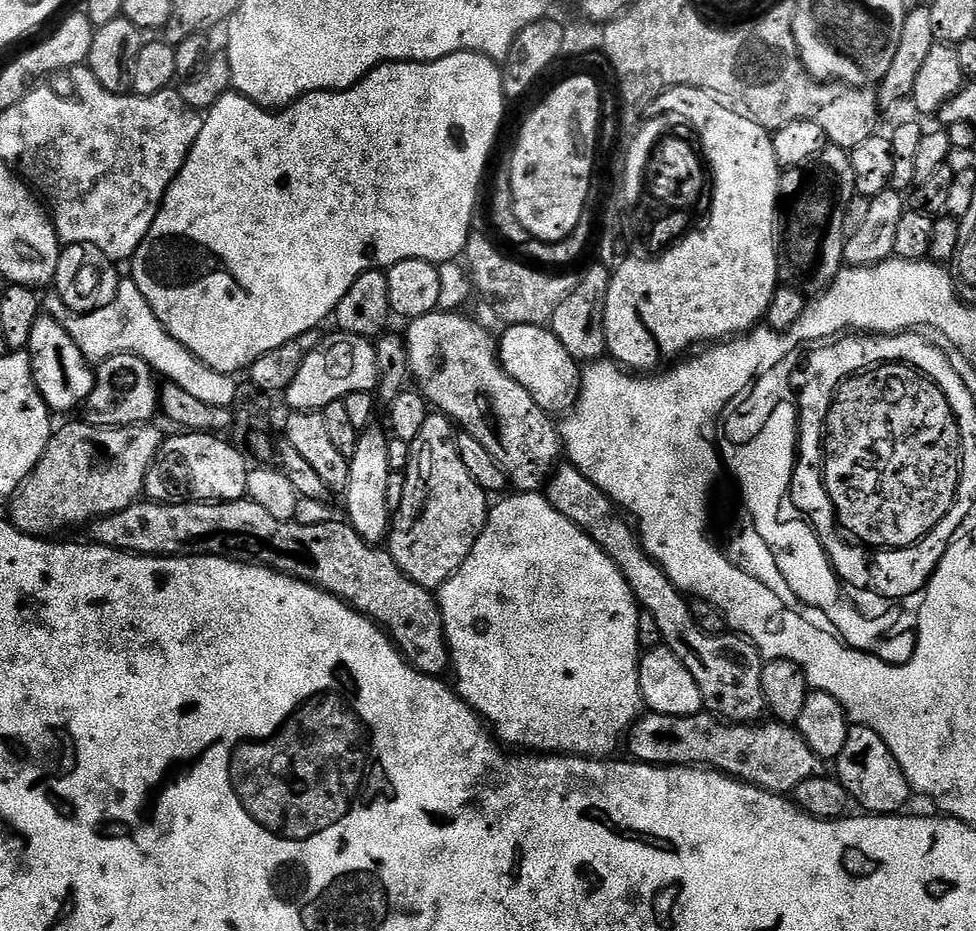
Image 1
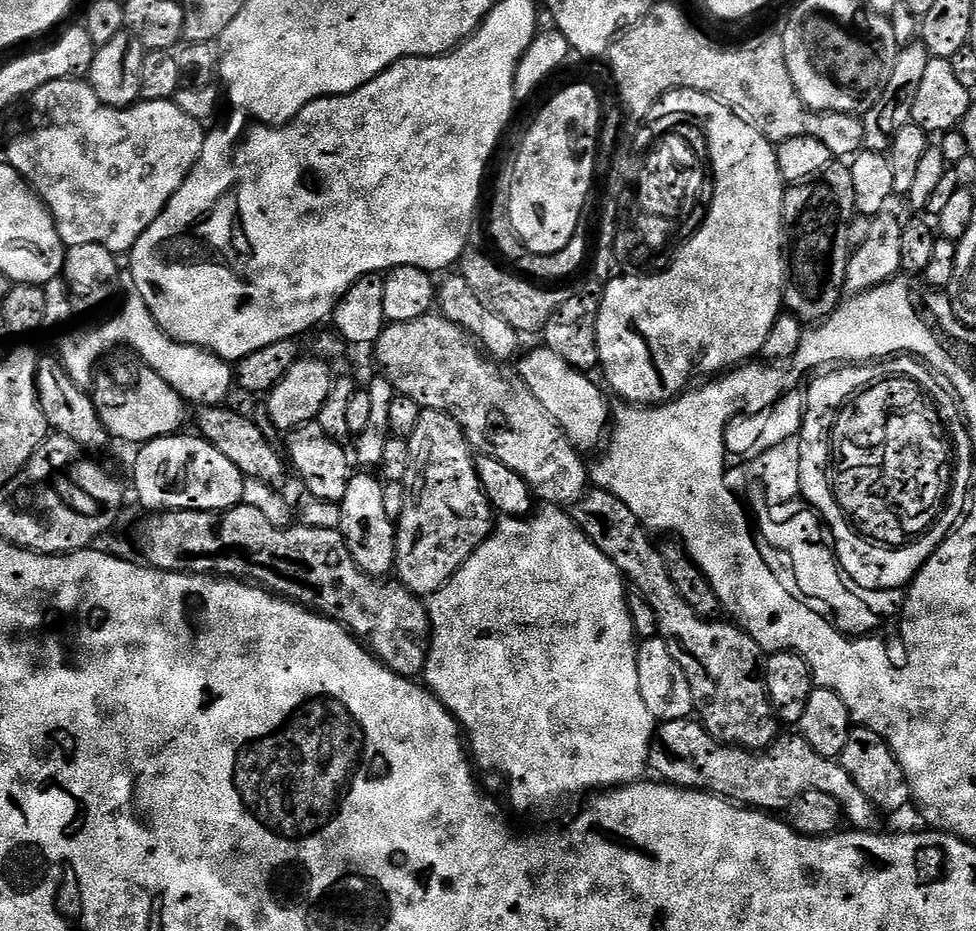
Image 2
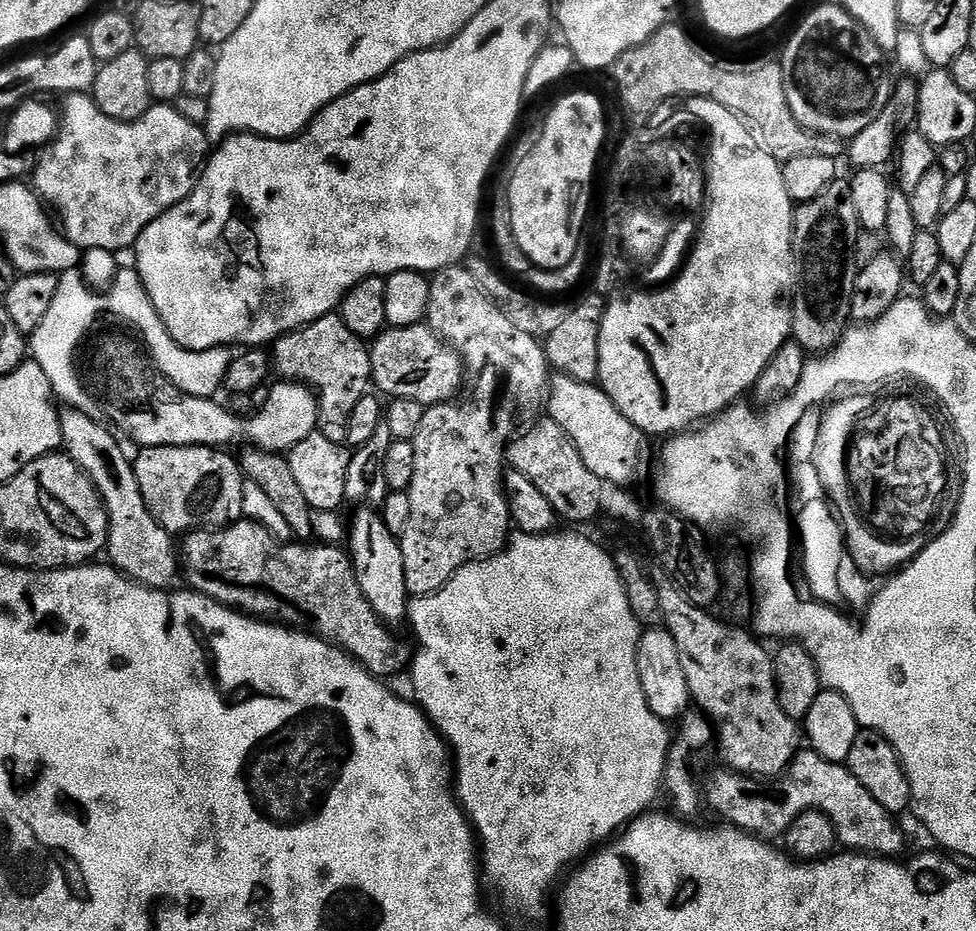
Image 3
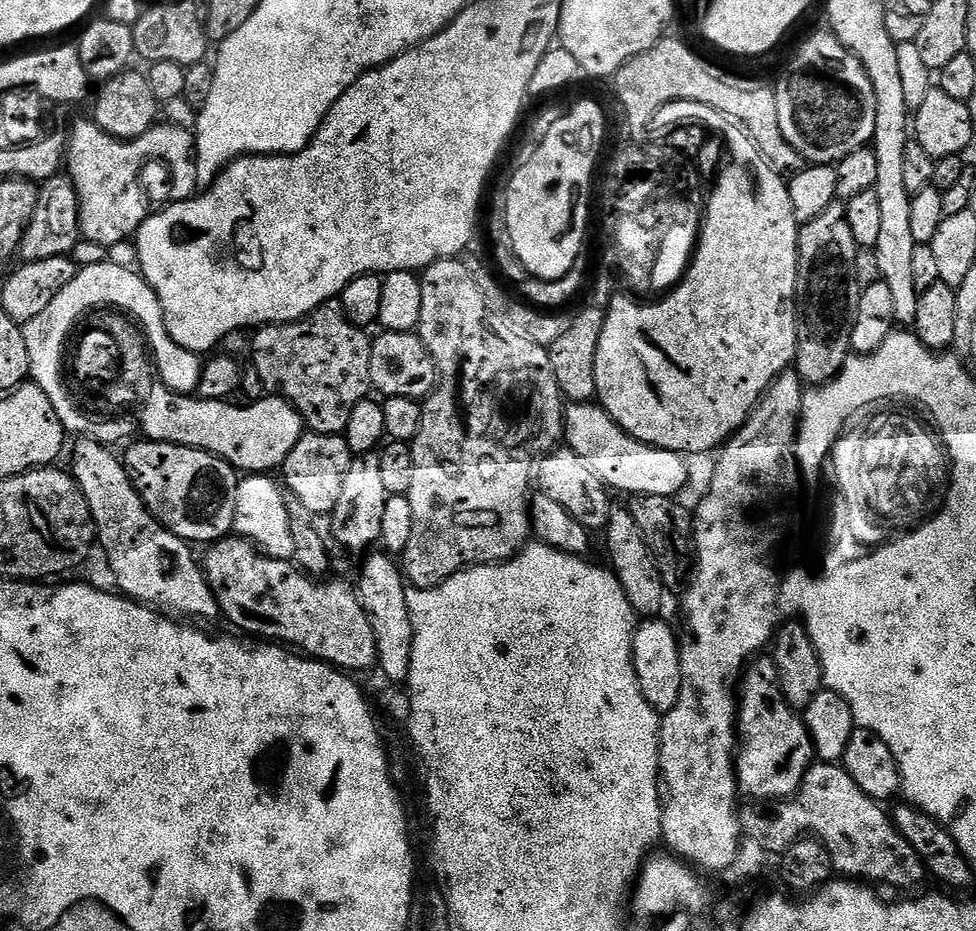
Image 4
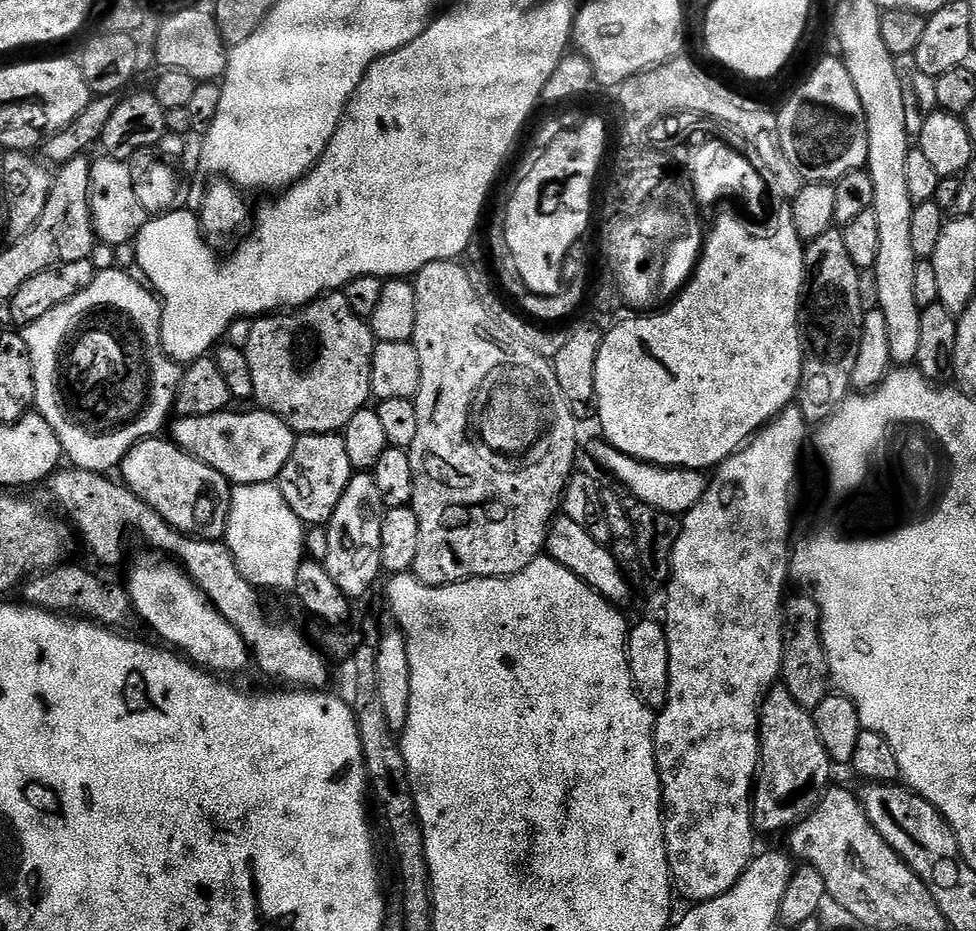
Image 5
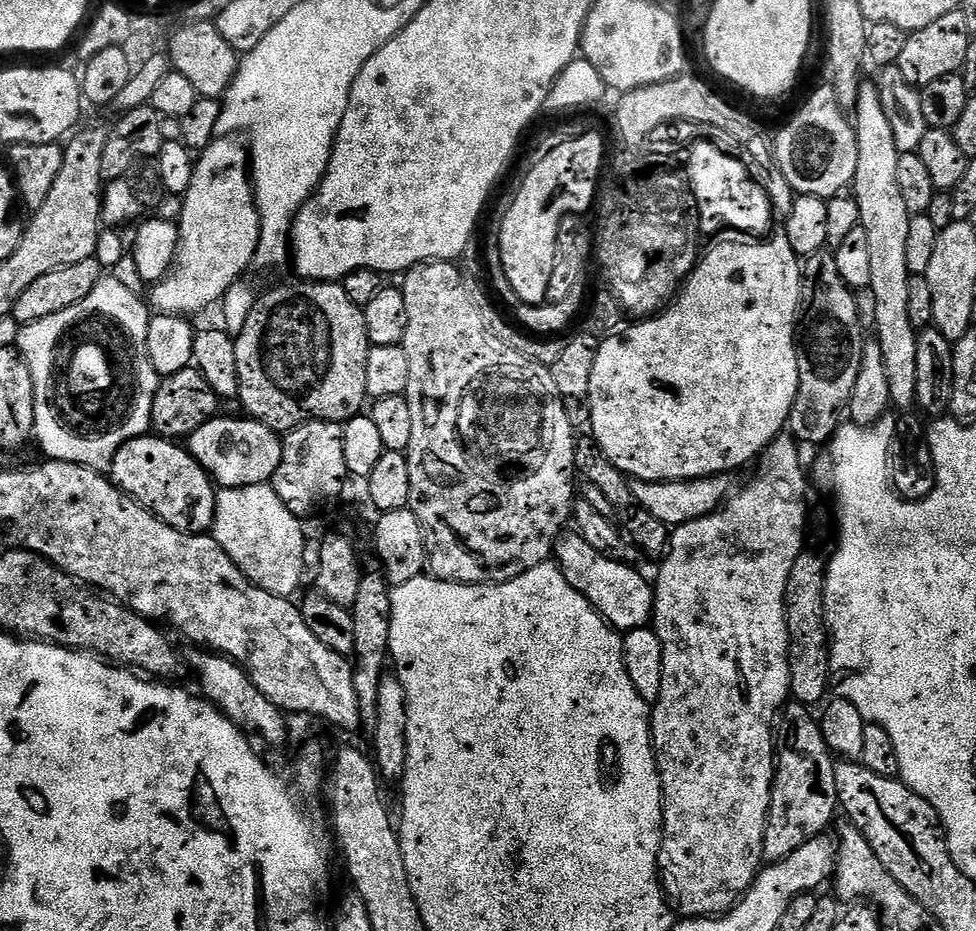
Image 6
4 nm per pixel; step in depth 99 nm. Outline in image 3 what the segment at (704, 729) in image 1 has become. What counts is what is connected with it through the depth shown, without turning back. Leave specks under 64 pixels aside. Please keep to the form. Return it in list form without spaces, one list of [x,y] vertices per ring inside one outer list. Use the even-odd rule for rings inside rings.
[[[801,750],[797,752],[788,769],[780,773],[775,778],[757,778],[754,776],[743,776],[741,772],[731,770],[719,770],[705,783],[702,788],[702,796],[708,804],[721,816],[721,821],[727,822],[731,827],[739,828],[742,832],[747,832],[750,836],[761,838],[783,837],[784,831],[798,818],[798,814],[803,812],[820,812],[836,829],[837,841],[845,849],[853,852],[863,852],[870,856],[883,856],[885,858],[896,858],[901,855],[904,848],[904,836],[900,833],[900,828],[895,824],[893,813],[887,812],[874,798],[870,798],[870,790],[854,778],[854,774],[844,764],[835,764],[822,754],[811,750]]]

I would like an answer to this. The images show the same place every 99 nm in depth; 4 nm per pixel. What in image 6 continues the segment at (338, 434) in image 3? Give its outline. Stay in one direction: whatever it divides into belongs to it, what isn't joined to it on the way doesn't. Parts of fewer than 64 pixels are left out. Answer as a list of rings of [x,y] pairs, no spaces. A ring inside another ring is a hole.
[[[295,282],[284,284],[273,292],[268,292],[257,299],[254,310],[250,310],[250,318],[246,318],[246,326],[235,337],[238,350],[238,376],[240,378],[239,403],[244,403],[244,408],[251,419],[262,422],[277,434],[289,432],[308,420],[334,420],[343,422],[361,415],[365,411],[366,401],[369,399],[366,390],[366,358],[368,357],[369,343],[366,334],[366,318],[364,310],[350,302],[350,294],[346,294],[343,283],[340,282]]]

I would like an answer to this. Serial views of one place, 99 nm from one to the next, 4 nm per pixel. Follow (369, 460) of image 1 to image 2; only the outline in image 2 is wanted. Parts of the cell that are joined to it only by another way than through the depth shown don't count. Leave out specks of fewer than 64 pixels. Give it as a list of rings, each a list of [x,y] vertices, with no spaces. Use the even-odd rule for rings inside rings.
[[[364,470],[357,471],[346,490],[346,498],[338,505],[338,511],[344,519],[344,541],[350,546],[356,565],[367,576],[387,577],[384,575],[391,573],[396,566],[397,525],[390,518],[390,514],[386,514],[386,498],[381,477]]]

